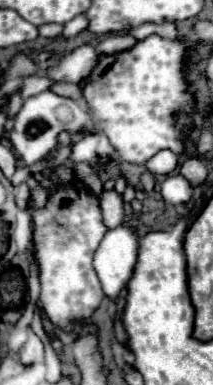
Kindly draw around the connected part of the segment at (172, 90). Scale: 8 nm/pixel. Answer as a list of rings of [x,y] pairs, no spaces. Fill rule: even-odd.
[[[149,36],[141,42],[137,42],[133,48],[115,52],[109,56],[99,56],[93,72],[85,78],[81,86],[81,94],[89,106],[91,116],[95,118],[99,130],[109,138],[109,144],[115,148],[117,156],[125,162],[143,164],[149,160],[155,152],[169,148],[177,154],[185,154],[187,142],[183,132],[183,116],[195,112],[195,96],[189,90],[189,82],[185,80],[185,72],[191,64],[191,58],[187,52],[193,48],[193,44],[187,38],[175,38],[167,40],[161,36]]]

